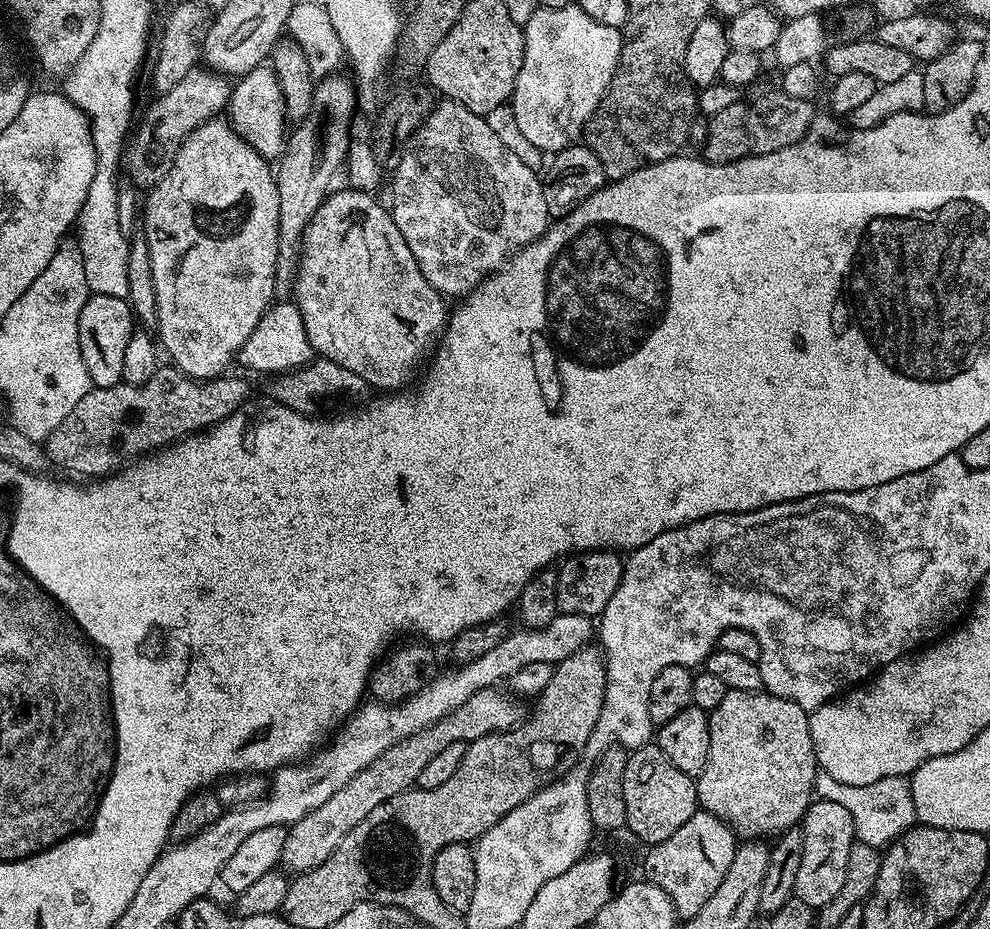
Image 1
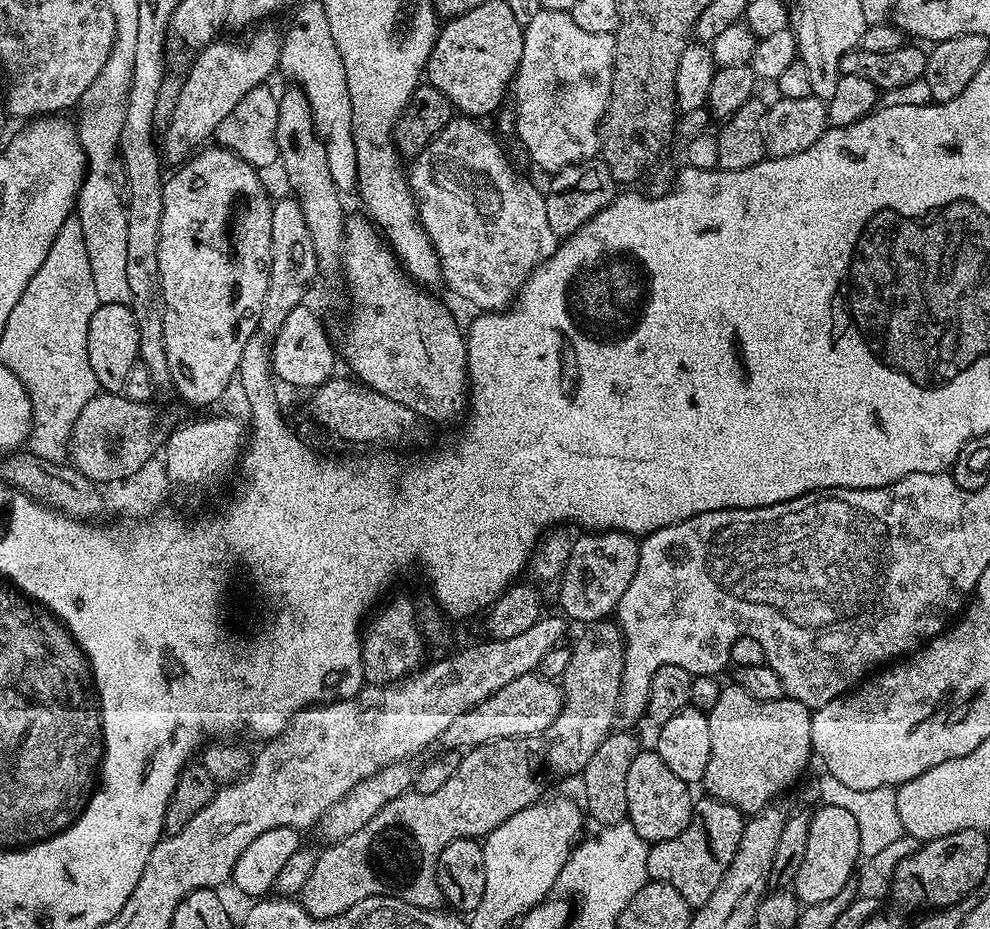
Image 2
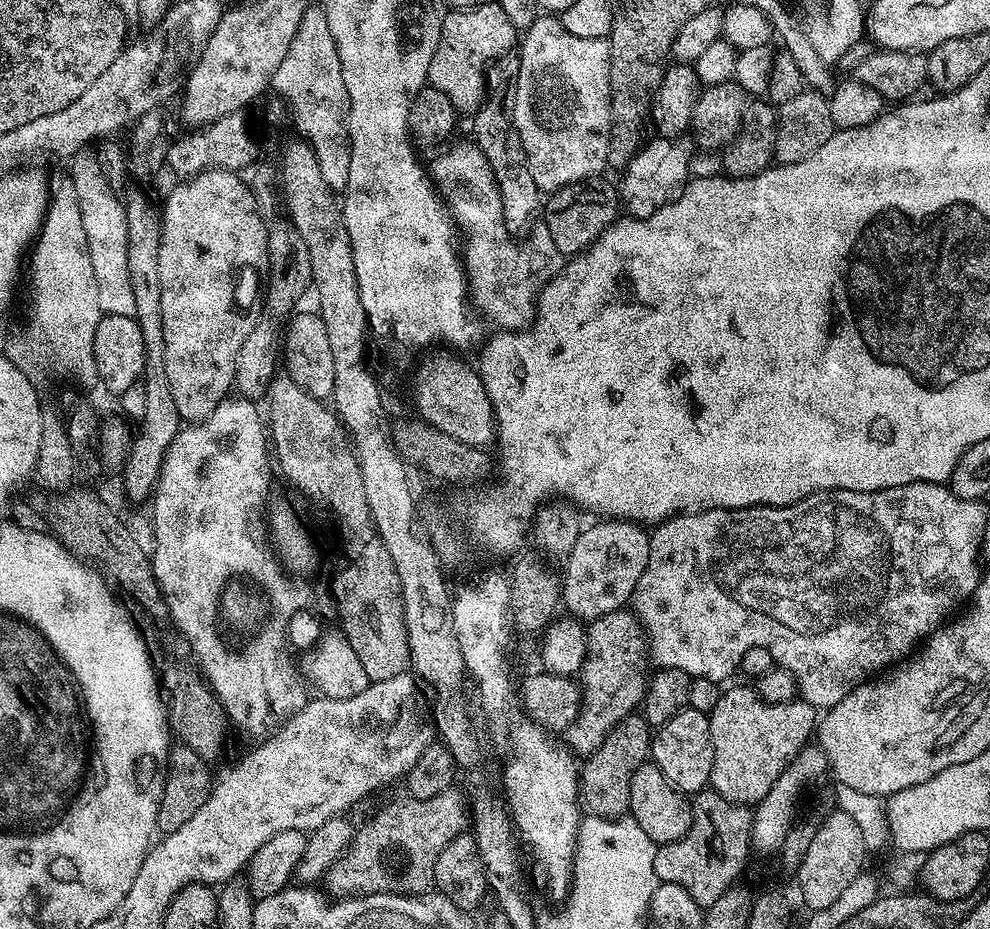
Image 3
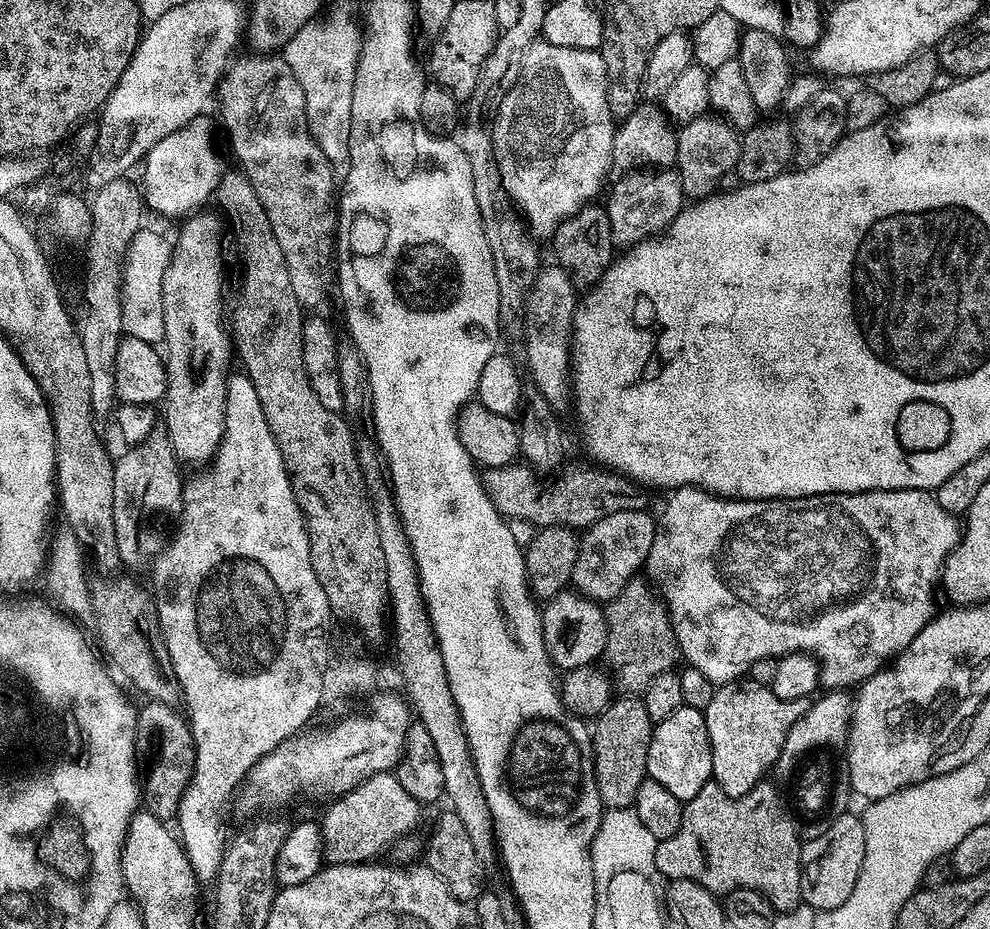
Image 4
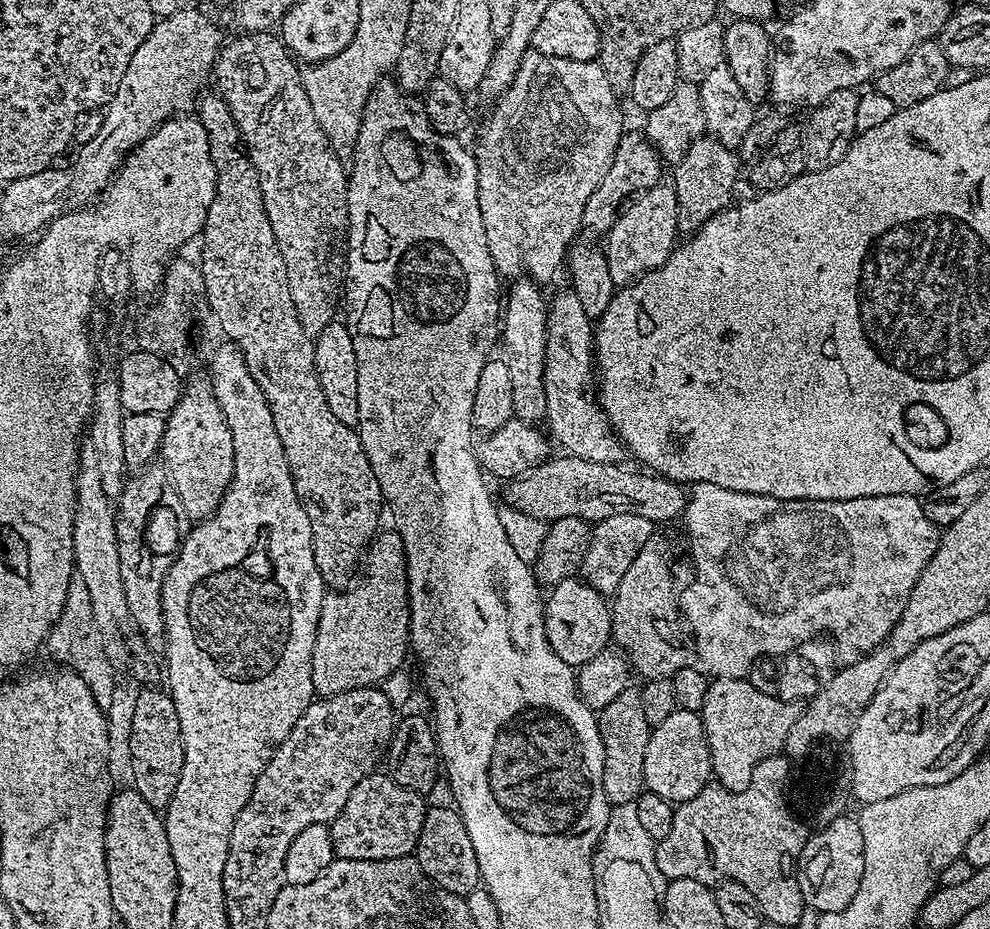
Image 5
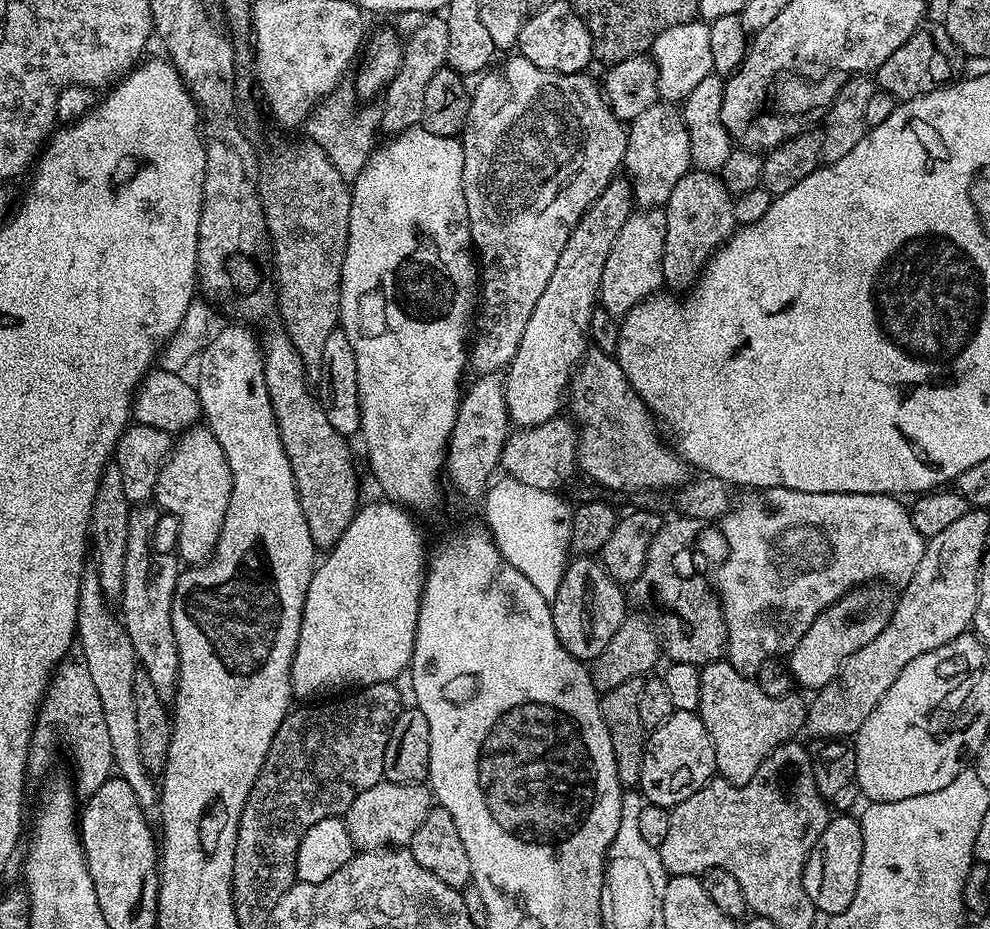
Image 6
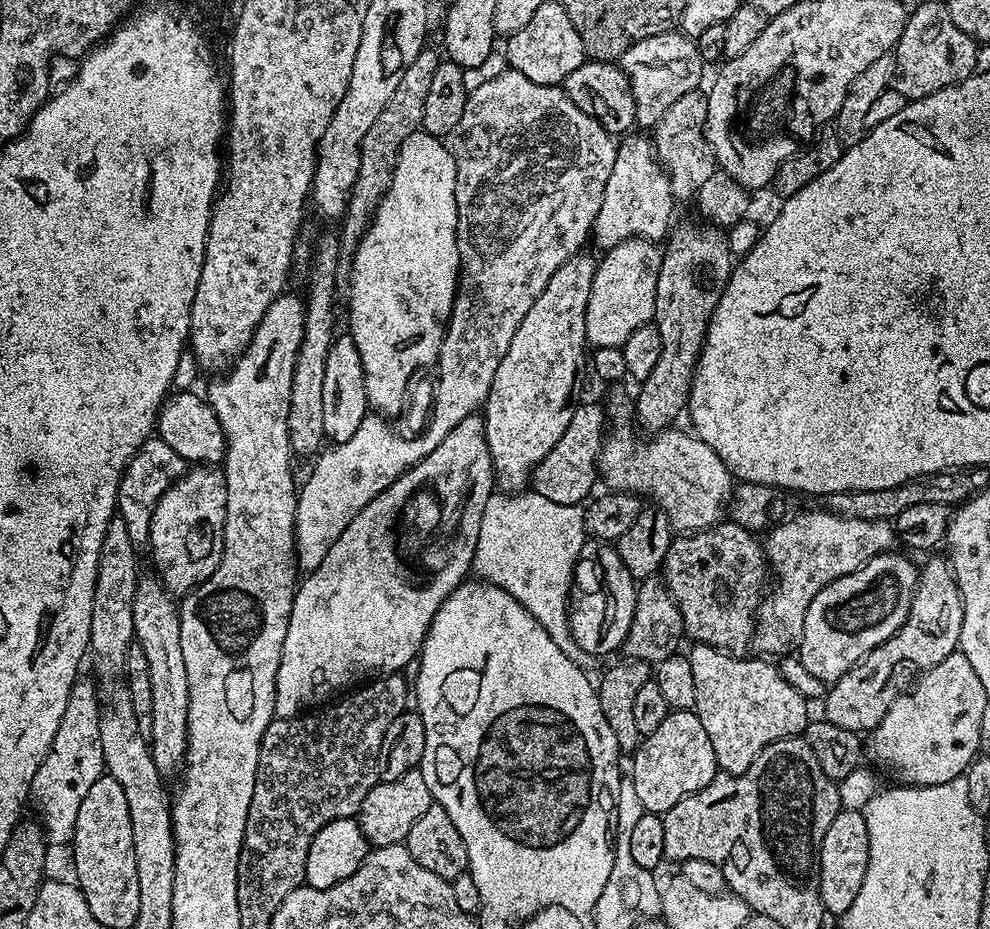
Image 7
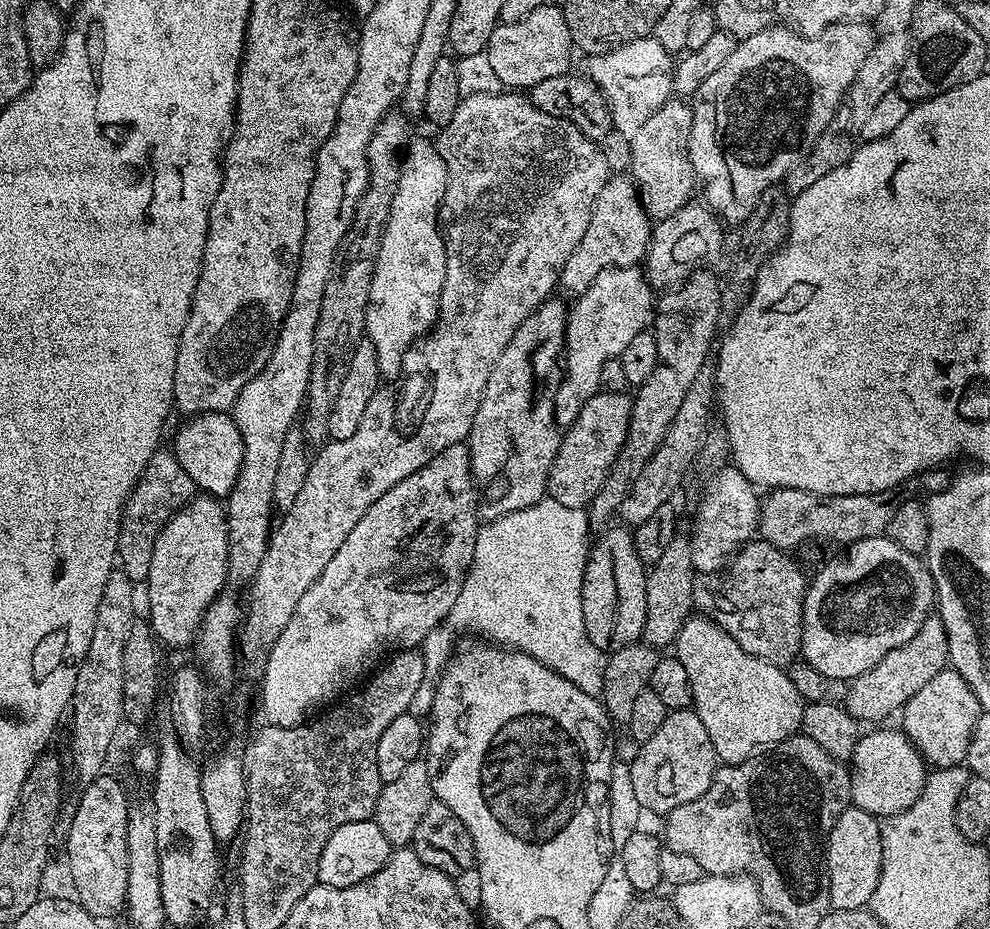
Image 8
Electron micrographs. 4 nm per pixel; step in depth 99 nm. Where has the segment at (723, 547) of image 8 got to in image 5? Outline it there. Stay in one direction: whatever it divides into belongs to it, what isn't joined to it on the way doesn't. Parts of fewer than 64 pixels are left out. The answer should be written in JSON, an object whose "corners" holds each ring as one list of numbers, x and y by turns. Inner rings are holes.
{"corners":[[564,290,551,297,548,309,548,341,544,351,544,385,546,386,546,421,551,439,561,444,569,456,586,458,590,462,603,464,624,464,626,449,623,440,612,431,608,415,600,407,598,399,598,369,594,363,594,321,582,310,582,301,578,294]]}

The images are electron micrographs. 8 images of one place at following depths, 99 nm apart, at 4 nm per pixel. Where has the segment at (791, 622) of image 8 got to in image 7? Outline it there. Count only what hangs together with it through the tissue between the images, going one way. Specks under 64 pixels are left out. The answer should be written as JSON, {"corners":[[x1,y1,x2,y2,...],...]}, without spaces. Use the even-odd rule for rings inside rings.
{"corners":[[721,522,702,532,677,535,666,550,662,569,663,582,684,619,687,639,723,648,734,656,744,656,749,651,756,629,756,611,766,592,764,579,769,579,769,576,768,557,764,554,763,543,748,529,731,522]]}

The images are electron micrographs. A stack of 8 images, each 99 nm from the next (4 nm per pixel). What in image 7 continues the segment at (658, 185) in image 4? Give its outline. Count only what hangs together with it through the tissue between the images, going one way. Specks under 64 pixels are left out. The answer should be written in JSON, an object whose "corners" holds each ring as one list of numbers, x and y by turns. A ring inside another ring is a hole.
{"corners":[[643,236,618,242,599,257,590,302,586,302,586,338,592,348,627,345,629,338,655,317,654,298,661,266,661,249]]}

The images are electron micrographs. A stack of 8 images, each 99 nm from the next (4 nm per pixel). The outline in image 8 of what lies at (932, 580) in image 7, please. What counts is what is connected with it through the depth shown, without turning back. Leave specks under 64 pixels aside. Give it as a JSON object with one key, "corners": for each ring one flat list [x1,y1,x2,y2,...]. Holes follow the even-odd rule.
{"corners":[[930,614,922,622,918,634,910,638,910,642,890,650,890,654,886,654,886,658,882,658,878,666,848,681,848,693,843,703,844,709,854,719,861,722,887,721,884,719,891,712,899,713,905,702,914,694,918,694,918,690,922,690,922,686,926,686,926,682,930,682,934,674,945,671,948,663,948,639,944,633,944,623,940,621,939,615]]}

